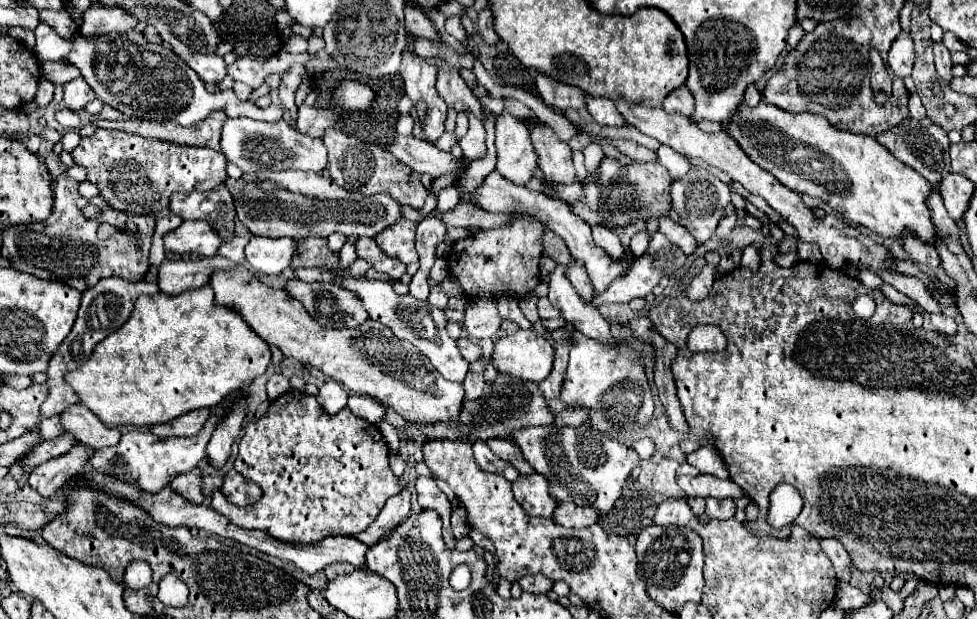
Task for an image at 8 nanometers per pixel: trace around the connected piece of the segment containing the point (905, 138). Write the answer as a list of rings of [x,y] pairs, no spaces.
[[[926,117],[926,131],[924,131],[920,121],[918,121],[918,127],[914,127],[914,121],[904,119],[894,129],[880,133],[876,139],[896,159],[900,159],[902,163],[910,165],[914,171],[918,171],[922,177],[926,177],[934,185],[938,185],[950,173],[950,165],[948,165],[948,145],[950,145],[950,139],[948,139],[948,133],[942,127],[938,127],[932,119],[928,119],[928,117]]]

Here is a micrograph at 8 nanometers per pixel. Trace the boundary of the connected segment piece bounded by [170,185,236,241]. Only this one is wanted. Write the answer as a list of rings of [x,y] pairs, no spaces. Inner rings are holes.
[[[220,185],[206,193],[174,193],[170,197],[170,211],[182,219],[204,219],[212,221],[224,241],[230,241],[236,233],[236,211],[234,199],[226,185]]]

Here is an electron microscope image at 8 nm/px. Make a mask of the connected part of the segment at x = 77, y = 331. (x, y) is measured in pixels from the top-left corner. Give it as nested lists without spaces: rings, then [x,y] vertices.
[[[106,277],[104,281],[100,281],[98,285],[94,285],[92,289],[82,293],[82,303],[78,309],[78,317],[76,323],[72,327],[72,331],[68,333],[68,337],[64,339],[64,343],[60,343],[58,351],[52,355],[50,359],[50,367],[48,367],[48,385],[50,385],[50,395],[44,401],[44,405],[40,407],[41,419],[50,418],[52,415],[62,413],[64,409],[72,407],[78,403],[78,395],[74,393],[74,389],[64,381],[64,375],[72,369],[78,369],[82,363],[88,361],[88,357],[92,355],[94,347],[106,339],[110,333],[114,333],[116,329],[120,329],[126,319],[130,317],[132,309],[134,309],[134,301],[142,295],[156,295],[160,289],[156,283],[148,283],[148,281],[140,281],[140,283],[132,283],[132,281],[124,281],[120,277]]]

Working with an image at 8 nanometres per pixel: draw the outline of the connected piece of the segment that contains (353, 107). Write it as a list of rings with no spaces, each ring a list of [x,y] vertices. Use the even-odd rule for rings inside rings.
[[[342,81],[334,93],[336,105],[344,105],[348,111],[366,111],[374,101],[374,91],[358,81]]]

